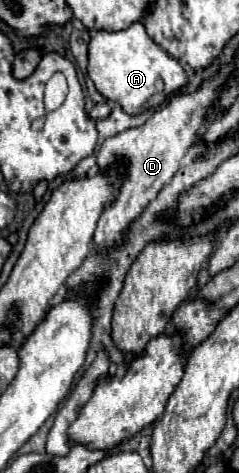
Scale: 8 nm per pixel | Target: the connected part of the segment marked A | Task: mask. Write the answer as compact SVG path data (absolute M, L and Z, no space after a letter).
M135 22L119 32L93 32L89 44L87 72L97 92L103 94L107 100L117 102L127 114L141 114L151 96L169 96L189 84L183 66L175 58L167 56L167 52L147 36L143 22Z

